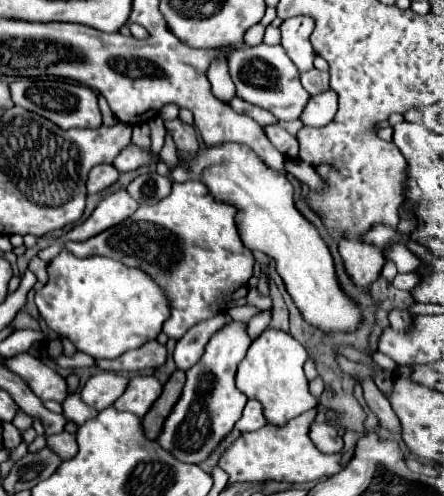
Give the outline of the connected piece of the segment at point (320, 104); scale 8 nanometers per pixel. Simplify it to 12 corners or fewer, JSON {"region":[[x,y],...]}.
{"region":[[333,89],[309,99],[303,125],[325,127],[337,113]]}

